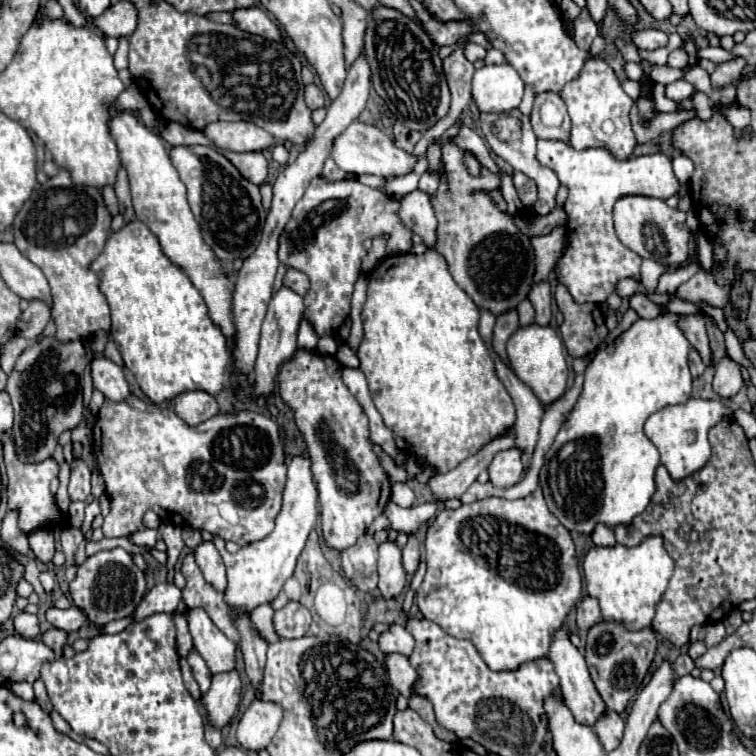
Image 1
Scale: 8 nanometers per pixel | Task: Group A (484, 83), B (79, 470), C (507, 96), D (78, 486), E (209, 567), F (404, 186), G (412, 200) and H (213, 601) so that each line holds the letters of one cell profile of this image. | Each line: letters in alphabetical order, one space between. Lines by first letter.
A C
B D
E
F
G
H

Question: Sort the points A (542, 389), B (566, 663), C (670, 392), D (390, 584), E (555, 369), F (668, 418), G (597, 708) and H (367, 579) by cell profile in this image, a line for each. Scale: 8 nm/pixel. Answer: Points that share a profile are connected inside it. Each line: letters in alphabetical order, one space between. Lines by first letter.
A E
B G
C
D
F
H

